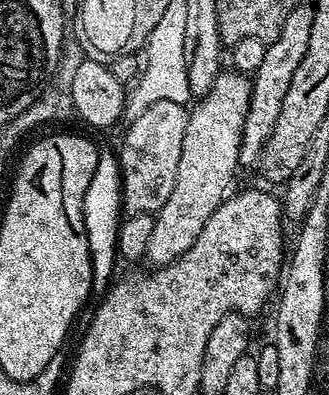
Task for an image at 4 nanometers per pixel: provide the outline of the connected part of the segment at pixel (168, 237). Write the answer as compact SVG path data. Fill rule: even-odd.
M220 72L211 89L197 102L198 106L189 110L188 127L184 131L184 147L180 147L180 171L176 171L176 183L172 186L172 195L168 195L168 203L164 203L164 207L160 207L160 211L153 214L152 239L148 239L148 251L145 256L147 262L151 261L151 266L171 265L176 259L180 259L180 255L184 255L184 251L194 246L196 235L204 231L204 223L212 219L216 207L220 207L220 203L226 200L232 189L230 184L233 183L234 176L240 172L238 160L244 119L248 115L250 106L252 81L245 73L229 72Z

